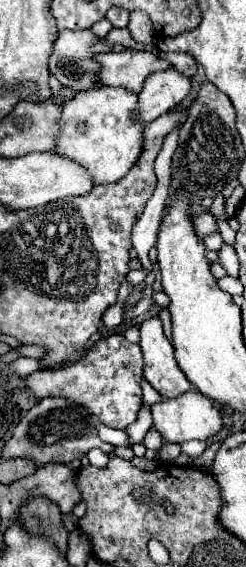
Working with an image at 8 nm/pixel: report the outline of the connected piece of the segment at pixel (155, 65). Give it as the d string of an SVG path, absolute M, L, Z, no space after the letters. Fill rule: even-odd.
M125 49L121 53L99 53L97 61L101 63L99 81L101 85L109 87L127 87L133 93L139 93L143 87L143 81L155 73L165 71L171 67L169 61L163 61L159 57L161 51L137 51L137 49Z

